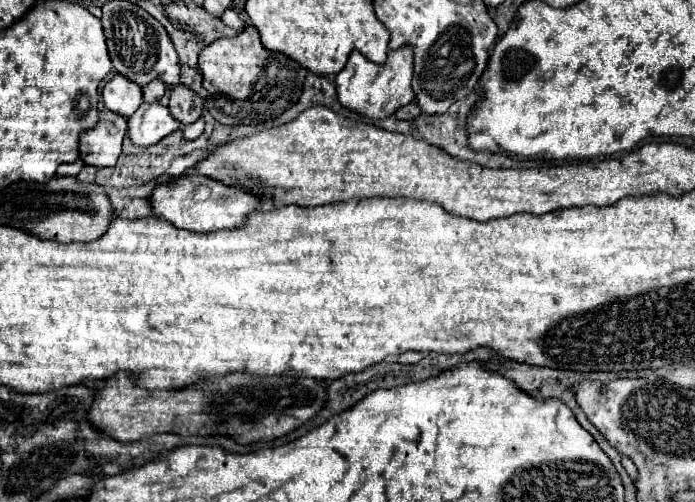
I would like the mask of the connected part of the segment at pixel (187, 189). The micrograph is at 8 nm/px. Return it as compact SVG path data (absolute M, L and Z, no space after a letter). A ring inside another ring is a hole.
M192 174L182 176L174 184L158 184L152 192L152 210L156 218L168 220L176 228L184 228L190 232L214 232L224 228L238 228L246 222L246 216L260 210L260 198L254 194L240 192L236 188L228 188L216 180Z

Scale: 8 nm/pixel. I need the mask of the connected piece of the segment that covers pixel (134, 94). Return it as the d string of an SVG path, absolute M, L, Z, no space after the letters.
M116 74L110 82L104 84L102 100L106 110L130 118L142 104L142 88L126 80L122 74Z

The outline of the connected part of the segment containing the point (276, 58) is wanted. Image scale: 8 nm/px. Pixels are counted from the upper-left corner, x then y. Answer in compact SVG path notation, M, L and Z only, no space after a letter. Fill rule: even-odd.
M246 26L234 38L218 38L212 42L200 52L198 68L204 78L202 84L210 92L206 98L206 110L220 124L228 126L260 124L278 118L300 100L302 84L308 74L288 56L262 48L258 30L254 26Z

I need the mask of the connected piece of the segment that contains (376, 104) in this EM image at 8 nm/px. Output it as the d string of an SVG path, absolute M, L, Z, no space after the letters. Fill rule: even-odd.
M410 46L390 52L384 64L374 64L368 58L364 58L360 52L352 52L346 68L336 76L338 102L344 108L360 116L366 116L370 120L382 120L392 116L398 108L414 100L414 92L410 86L412 64L414 64L414 54L410 52Z

